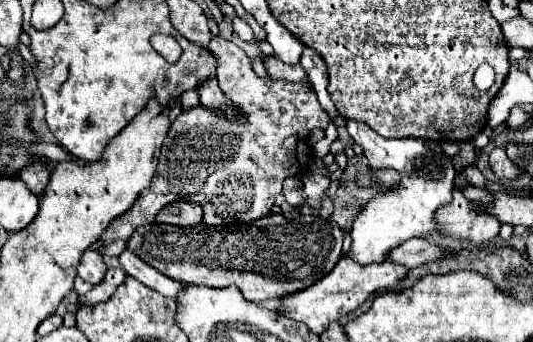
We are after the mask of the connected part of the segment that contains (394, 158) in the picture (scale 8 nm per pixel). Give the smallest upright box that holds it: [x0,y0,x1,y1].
[347,119,455,265]

